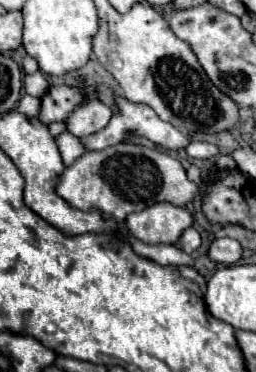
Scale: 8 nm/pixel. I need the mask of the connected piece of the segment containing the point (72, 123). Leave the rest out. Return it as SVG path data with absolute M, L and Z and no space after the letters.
M89 99L87 103L83 103L83 107L77 107L71 113L71 117L67 119L67 129L77 137L87 137L105 129L111 117L113 111L109 105L99 99Z

